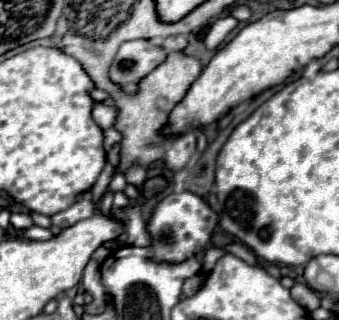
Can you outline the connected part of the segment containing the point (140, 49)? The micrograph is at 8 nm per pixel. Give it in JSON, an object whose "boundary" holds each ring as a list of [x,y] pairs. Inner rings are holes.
{"boundary":[[[145,39],[125,41],[113,59],[109,71],[111,81],[119,83],[127,93],[135,93],[139,79],[151,73],[165,57],[167,57],[165,49]]]}

